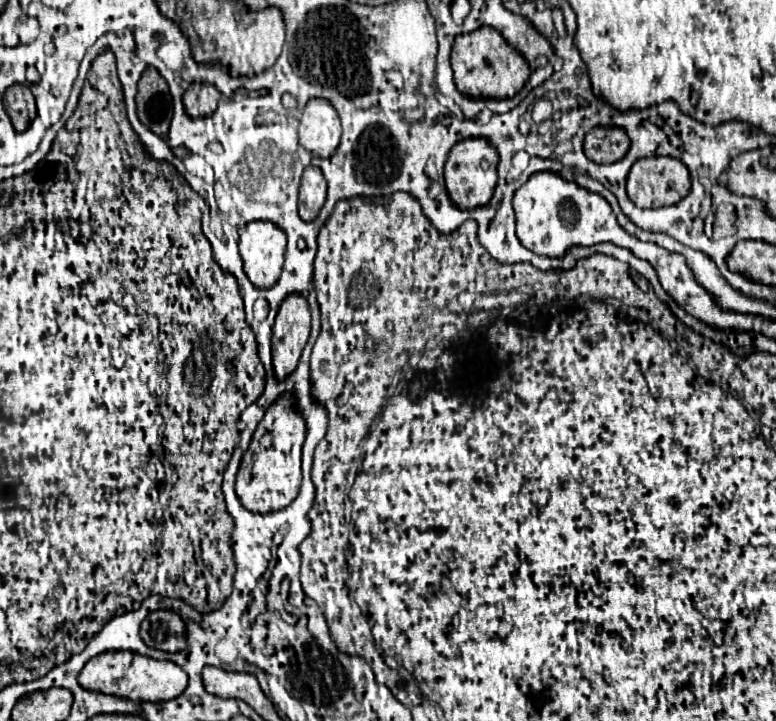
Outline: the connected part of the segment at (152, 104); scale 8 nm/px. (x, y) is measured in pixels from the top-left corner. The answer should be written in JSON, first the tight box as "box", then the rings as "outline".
{"box":[136,67,172,137],"outline":[[[146,67],[138,81],[136,107],[140,121],[164,137],[172,119],[172,99],[164,77],[154,67]]]}

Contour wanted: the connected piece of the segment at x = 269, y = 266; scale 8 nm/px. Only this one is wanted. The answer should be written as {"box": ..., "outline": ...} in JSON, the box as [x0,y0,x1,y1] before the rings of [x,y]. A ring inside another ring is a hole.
{"box":[240,221,286,287],"outline":[[[252,221],[240,229],[240,255],[250,281],[260,287],[272,287],[284,265],[286,233],[270,221]]]}

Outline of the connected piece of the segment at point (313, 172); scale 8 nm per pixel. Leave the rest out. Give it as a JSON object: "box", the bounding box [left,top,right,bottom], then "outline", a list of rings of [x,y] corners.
{"box":[298,165,326,221],"outline":[[[308,165],[302,173],[300,181],[300,197],[298,197],[298,211],[304,221],[316,219],[318,211],[326,201],[326,181],[320,167]]]}

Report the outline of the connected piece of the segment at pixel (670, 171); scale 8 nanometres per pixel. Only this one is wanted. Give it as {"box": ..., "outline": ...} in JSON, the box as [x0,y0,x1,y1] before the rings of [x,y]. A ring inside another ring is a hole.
{"box":[628,157,690,207],"outline":[[[652,157],[638,159],[628,173],[628,197],[636,207],[666,207],[684,199],[690,191],[690,171],[688,167],[674,157]]]}

